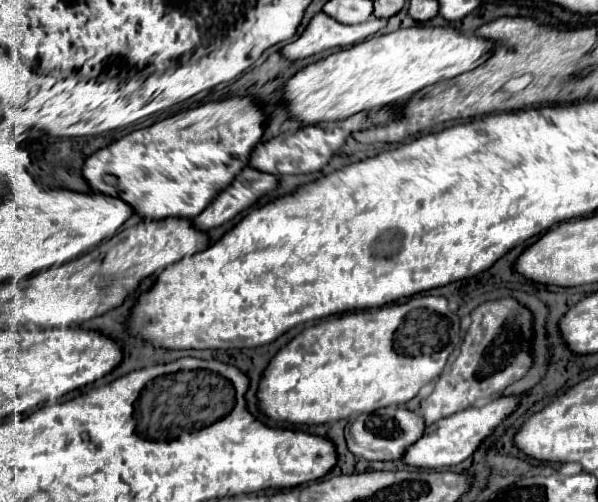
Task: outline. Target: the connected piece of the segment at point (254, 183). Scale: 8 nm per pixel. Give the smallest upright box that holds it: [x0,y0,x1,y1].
[191,166,277,232]

